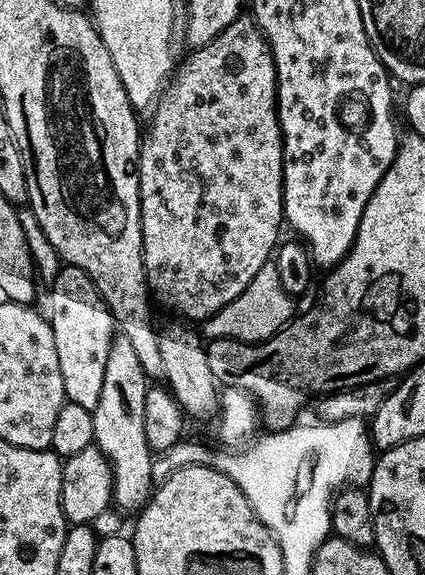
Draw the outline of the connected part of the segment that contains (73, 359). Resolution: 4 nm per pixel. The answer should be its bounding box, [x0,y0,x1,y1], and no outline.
[47,265,115,411]

